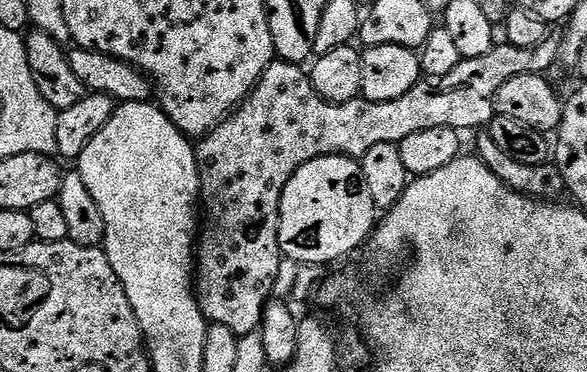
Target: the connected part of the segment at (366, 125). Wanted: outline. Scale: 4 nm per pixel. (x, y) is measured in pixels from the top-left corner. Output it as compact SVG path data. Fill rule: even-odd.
M557 34L546 36L545 40L539 42L539 46L535 46L534 48L520 48L519 46L511 46L508 42L501 42L494 46L490 52L483 54L483 58L461 60L459 66L455 66L455 70L451 70L451 74L447 74L443 78L435 78L434 80L422 78L418 84L411 86L411 90L407 90L407 94L403 94L403 98L395 98L395 102L371 102L364 98L358 98L351 102L343 102L342 104L332 104L323 99L313 89L310 73L302 65L286 64L284 62L270 64L267 71L261 75L261 81L257 83L253 93L238 106L237 111L226 116L220 124L216 124L212 130L200 137L199 143L195 148L197 169L201 175L201 194L199 197L199 212L201 217L199 220L199 239L195 244L195 291L197 293L197 301L201 307L201 313L205 315L206 321L209 324L227 326L227 330L231 330L239 338L260 329L261 316L265 313L265 305L269 303L273 296L275 278L279 274L279 266L283 259L281 247L279 246L281 195L287 186L287 182L295 174L295 170L299 170L299 166L303 166L320 156L352 156L360 158L363 154L367 154L367 150L371 150L374 146L379 146L379 142L398 145L403 142L403 138L407 138L410 134L416 134L418 130L435 130L435 126L466 130L465 128L477 128L480 124L481 127L488 125L489 121L495 115L493 111L493 99L499 90L499 86L503 86L503 82L511 82L511 78L519 78L519 74L535 74L536 76L540 76L548 73L548 68L558 67L560 54L561 37Z

